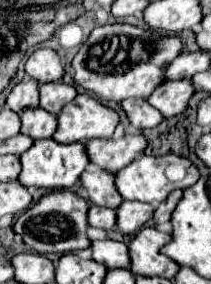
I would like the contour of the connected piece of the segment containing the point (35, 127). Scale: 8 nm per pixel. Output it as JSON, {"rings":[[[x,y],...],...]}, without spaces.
{"rings":[[[42,107],[22,111],[22,133],[32,139],[48,139],[58,129],[58,117]]]}

